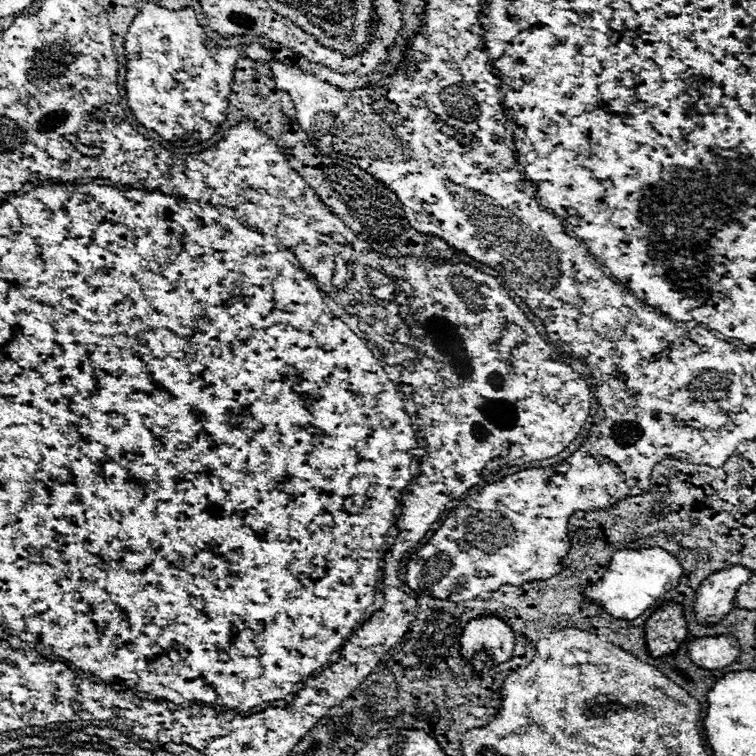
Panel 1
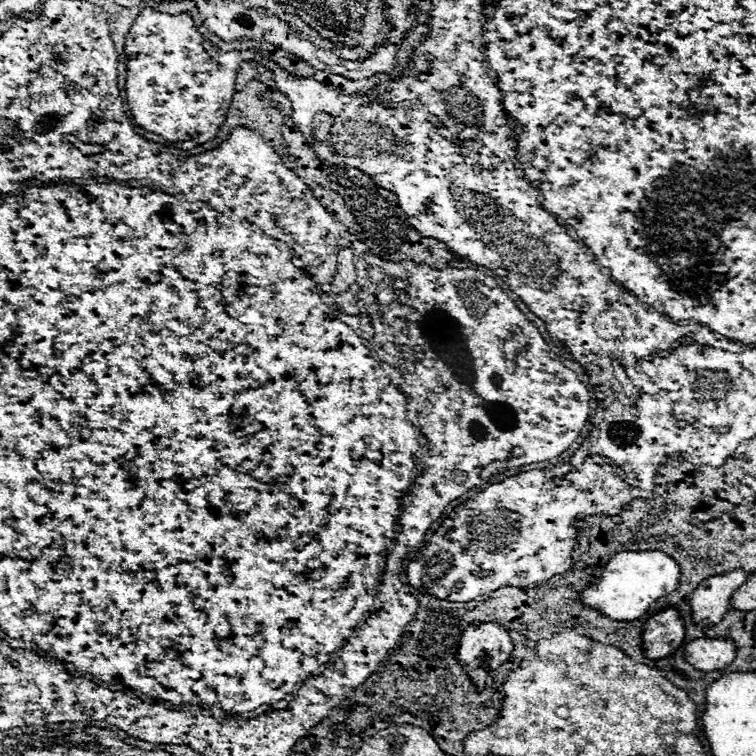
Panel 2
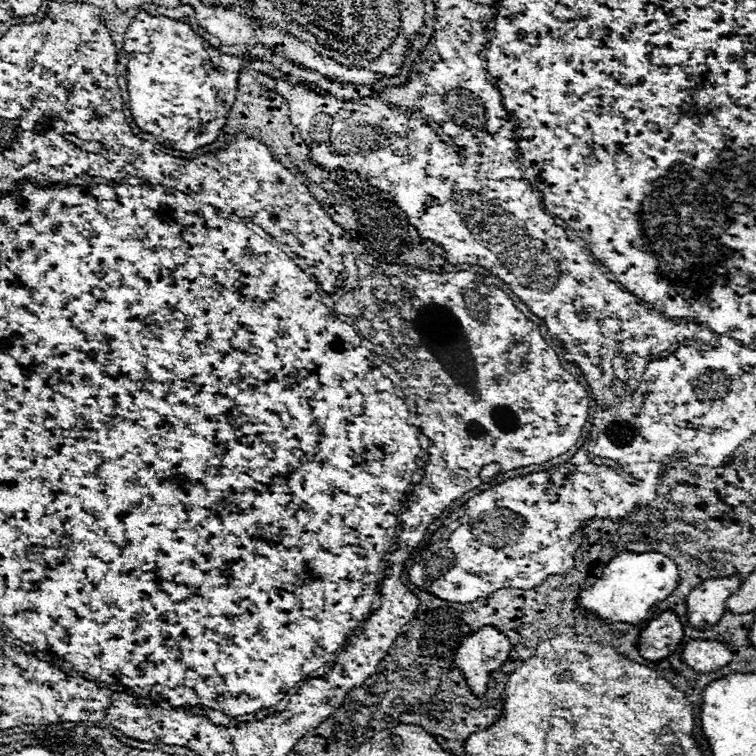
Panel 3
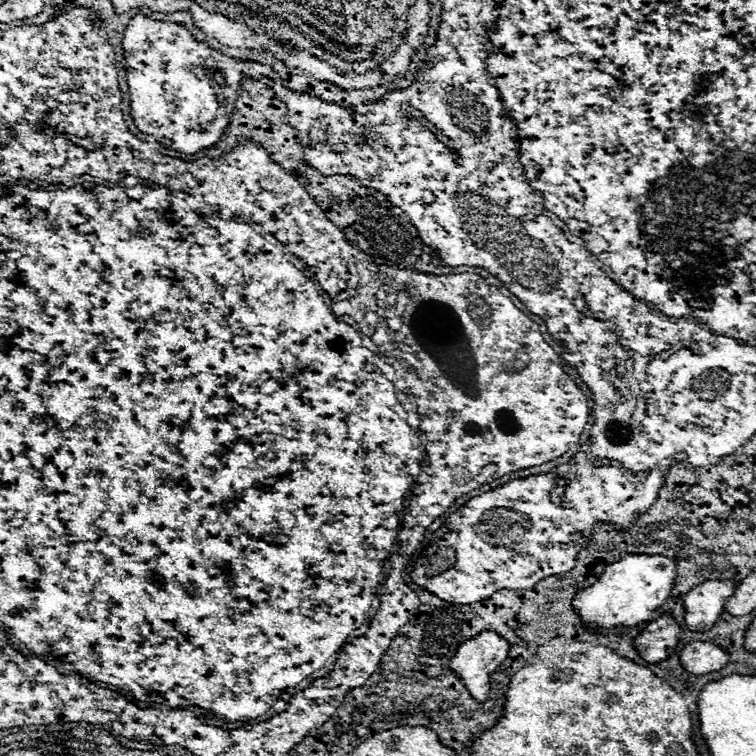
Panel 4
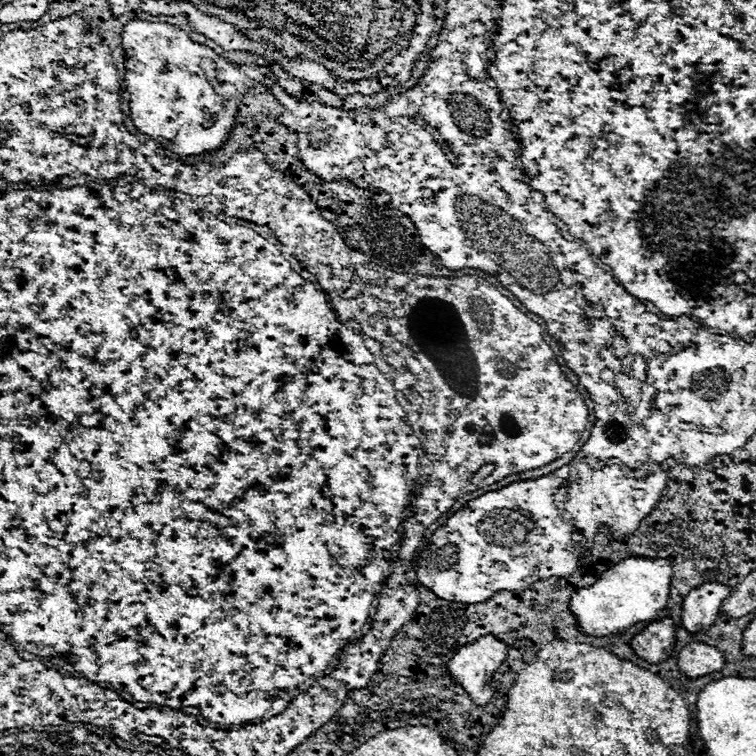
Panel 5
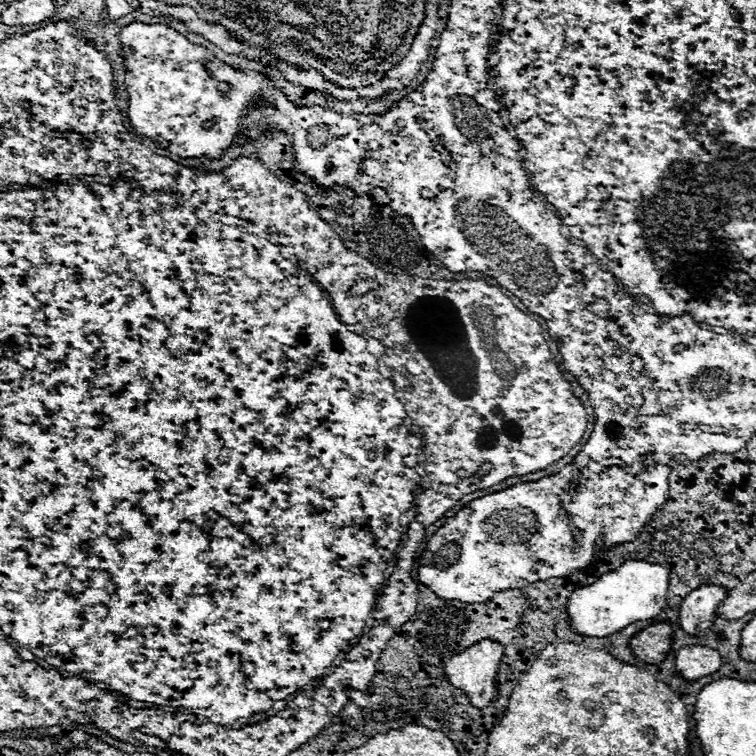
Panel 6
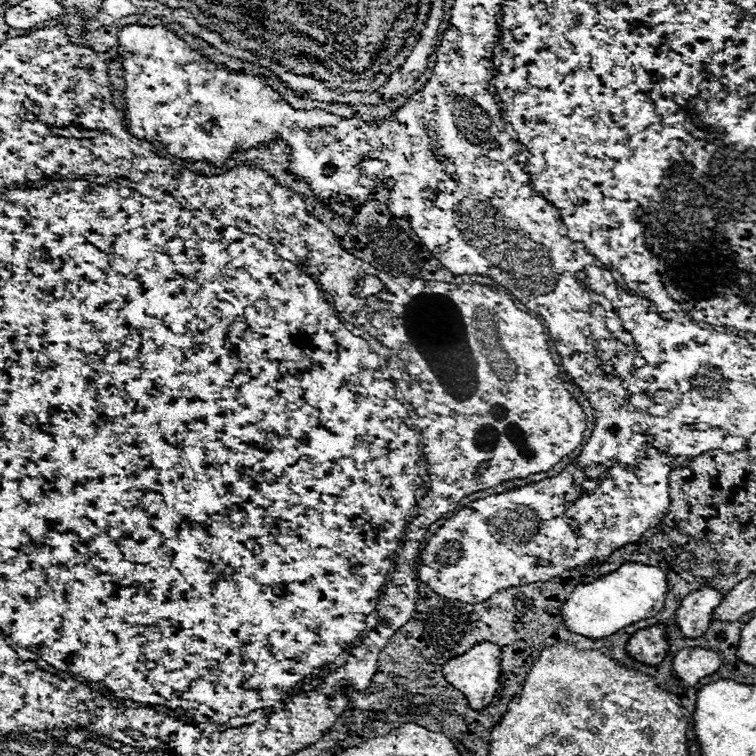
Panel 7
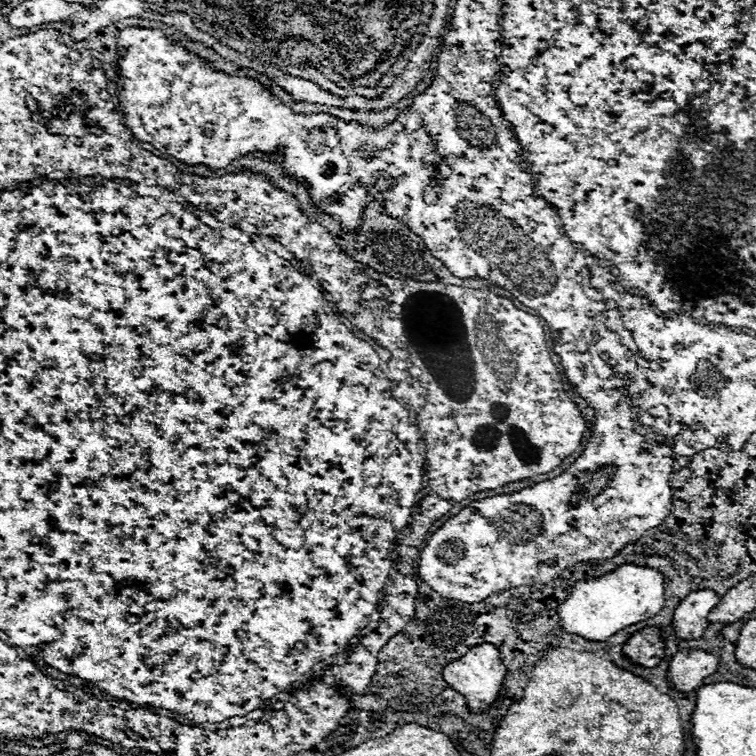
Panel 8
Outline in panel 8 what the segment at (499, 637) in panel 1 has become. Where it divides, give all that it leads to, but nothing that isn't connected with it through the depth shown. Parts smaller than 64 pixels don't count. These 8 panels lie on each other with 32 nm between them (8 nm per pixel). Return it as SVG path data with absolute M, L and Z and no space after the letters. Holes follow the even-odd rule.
M484 642L484 644L478 644L478 646L470 648L462 658L446 664L442 674L444 674L444 680L466 698L468 708L472 712L480 714L498 698L498 692L502 688L502 680L506 676L506 668L500 660L500 650L494 644Z

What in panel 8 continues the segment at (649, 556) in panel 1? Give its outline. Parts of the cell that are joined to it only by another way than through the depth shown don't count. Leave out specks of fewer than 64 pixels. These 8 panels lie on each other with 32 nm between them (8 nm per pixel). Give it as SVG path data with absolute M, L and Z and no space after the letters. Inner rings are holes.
M622 564L600 578L580 580L558 608L562 618L560 624L566 632L578 634L586 640L608 640L616 632L656 616L664 606L664 592L666 586L662 572L638 564Z

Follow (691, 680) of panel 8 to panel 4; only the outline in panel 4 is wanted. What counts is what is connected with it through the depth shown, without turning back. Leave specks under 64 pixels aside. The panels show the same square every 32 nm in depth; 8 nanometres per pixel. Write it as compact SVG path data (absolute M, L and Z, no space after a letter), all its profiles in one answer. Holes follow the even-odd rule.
M694 640L694 642L686 644L684 650L680 652L682 666L696 676L716 672L716 670L724 668L728 664L728 660L730 660L730 654L712 642Z

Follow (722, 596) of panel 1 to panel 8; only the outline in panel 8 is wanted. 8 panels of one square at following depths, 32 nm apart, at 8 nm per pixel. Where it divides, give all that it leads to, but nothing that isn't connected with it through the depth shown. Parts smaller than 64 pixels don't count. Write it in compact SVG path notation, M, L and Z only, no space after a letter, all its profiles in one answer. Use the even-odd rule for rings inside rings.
M714 590L690 592L674 612L674 630L682 640L694 640L704 636L708 622L708 612L720 602L720 594Z

